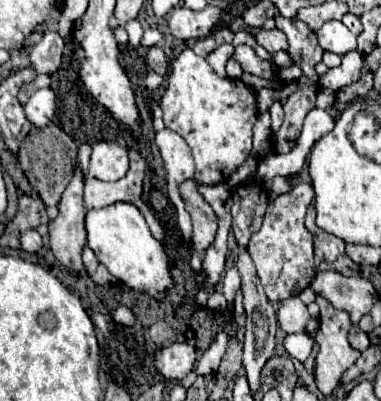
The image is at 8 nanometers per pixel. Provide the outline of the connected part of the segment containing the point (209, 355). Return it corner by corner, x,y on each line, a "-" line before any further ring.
218,334
214,344
200,356
198,364
196,364
196,374
198,376
204,376
204,374
212,374
214,370
218,370
218,364
220,364
220,358
226,350
226,342
228,342
228,336
226,334

